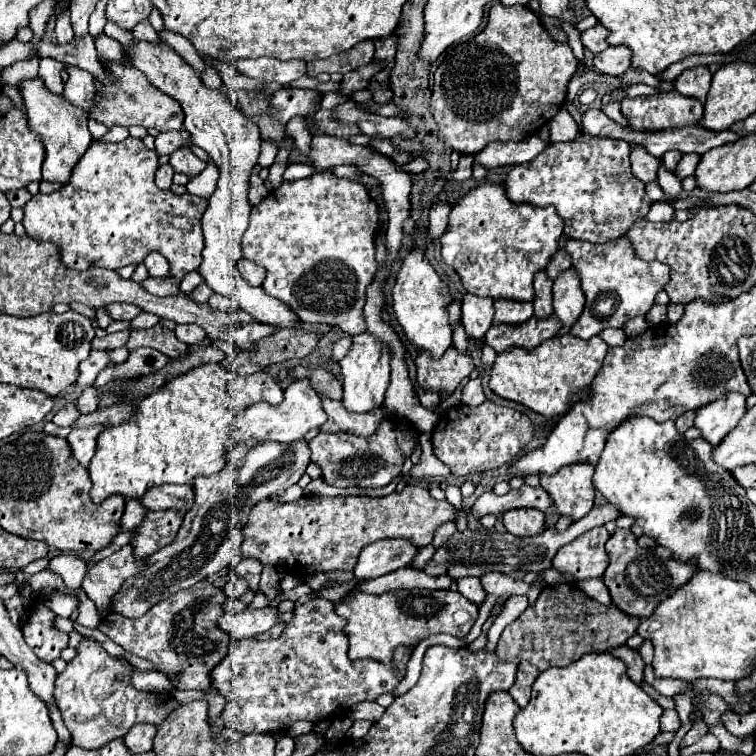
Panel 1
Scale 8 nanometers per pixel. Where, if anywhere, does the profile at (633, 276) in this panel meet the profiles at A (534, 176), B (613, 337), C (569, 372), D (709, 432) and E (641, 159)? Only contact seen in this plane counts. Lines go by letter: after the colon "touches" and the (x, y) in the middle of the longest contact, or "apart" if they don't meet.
A: touches (594, 242)
B: touches (609, 327)
C: touches (582, 338)
D: apart
E: apart

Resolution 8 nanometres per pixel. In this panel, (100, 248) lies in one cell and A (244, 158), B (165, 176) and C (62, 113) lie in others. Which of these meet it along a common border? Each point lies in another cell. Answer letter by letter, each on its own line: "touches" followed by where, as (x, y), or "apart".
A: touches (202, 235)
B: touches (156, 184)
C: touches (76, 164)

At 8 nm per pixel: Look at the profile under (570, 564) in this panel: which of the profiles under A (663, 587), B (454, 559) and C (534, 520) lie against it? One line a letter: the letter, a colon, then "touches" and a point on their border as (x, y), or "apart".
A: touches (607, 554)
B: touches (573, 540)
C: apart

